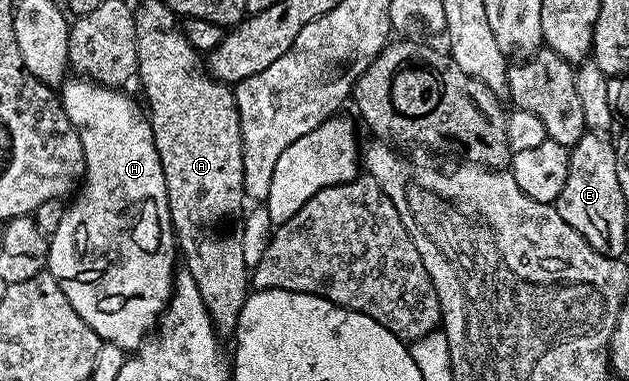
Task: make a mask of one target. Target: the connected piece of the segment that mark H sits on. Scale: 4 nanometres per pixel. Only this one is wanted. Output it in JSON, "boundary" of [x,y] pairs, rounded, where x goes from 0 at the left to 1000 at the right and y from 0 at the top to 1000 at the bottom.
{"boundary":[[[135,202],[107,205],[95,231],[102,297],[108,297],[108,318],[114,318],[134,381],[137,457],[127,499],[116,514],[118,535],[105,543],[105,564],[89,612],[78,619],[76,719],[92,735],[114,811],[134,832],[157,890],[184,906],[192,921],[211,927],[246,866],[254,829],[266,814],[270,777],[277,772],[280,630],[270,577],[264,467],[238,315],[227,283],[219,283],[197,241],[164,228]]]}

